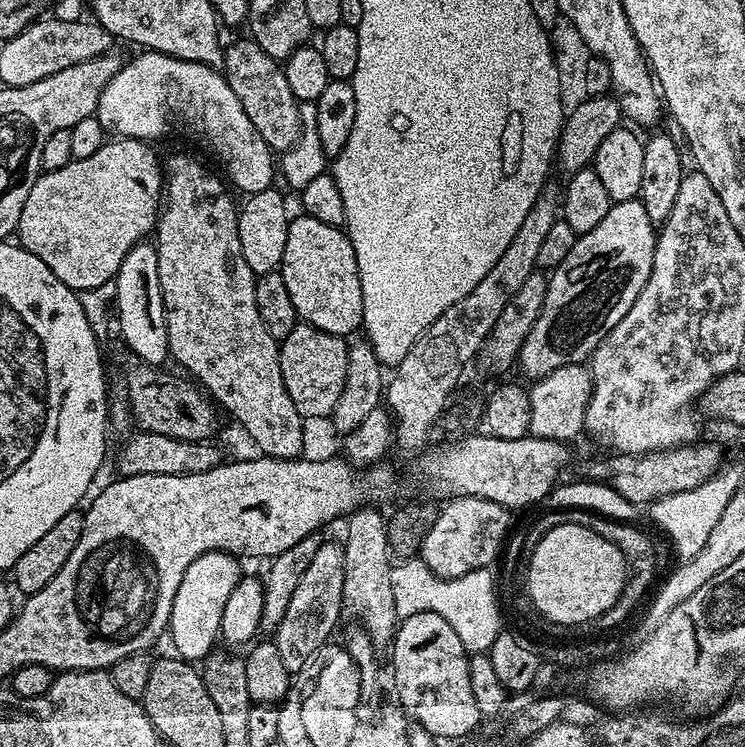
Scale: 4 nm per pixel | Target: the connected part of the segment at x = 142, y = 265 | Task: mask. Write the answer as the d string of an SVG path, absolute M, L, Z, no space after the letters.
M152 242L135 244L122 258L122 266L116 271L116 298L114 320L120 323L120 336L127 351L144 364L164 366L169 363L166 314L162 302L162 286L158 282L158 254Z

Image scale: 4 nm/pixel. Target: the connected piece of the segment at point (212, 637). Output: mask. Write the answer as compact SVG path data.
M207 552L194 558L186 574L182 574L178 594L174 594L174 606L170 606L166 629L167 635L172 635L172 644L176 647L175 655L179 659L200 662L217 647L222 626L222 610L226 610L230 593L240 581L240 564L241 561L231 552Z

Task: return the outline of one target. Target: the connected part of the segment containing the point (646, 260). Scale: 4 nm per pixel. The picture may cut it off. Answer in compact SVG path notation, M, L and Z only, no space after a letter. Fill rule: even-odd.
M638 198L613 203L606 218L602 218L594 230L579 233L574 242L574 250L566 254L566 262L551 269L542 314L538 314L534 330L526 334L526 342L522 342L518 368L531 378L539 378L550 374L550 370L558 370L558 366L584 364L600 345L602 338L606 338L606 334L610 334L610 330L614 330L622 318L626 318L638 294L642 294L642 286L646 286L650 278L657 235L657 225L652 223L650 214L646 214L646 206L642 206Z

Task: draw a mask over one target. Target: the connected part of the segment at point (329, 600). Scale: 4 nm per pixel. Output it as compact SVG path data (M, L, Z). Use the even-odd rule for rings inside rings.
M324 542L317 554L314 555L314 558L310 561L310 566L307 567L305 574L302 575L301 582L298 583L298 586L295 587L294 596L290 600L290 604L286 609L285 617L282 618L281 624L278 625L274 631L274 643L278 646L278 654L282 654L282 662L286 666L286 670L290 674L298 673L302 670L302 666L314 655L317 650L322 647L322 645L329 643L333 639L332 631L336 628L336 623L340 620L340 612L342 616L342 609L344 608L344 591L342 590L342 582L344 581L344 549L339 543L330 544L330 542Z

